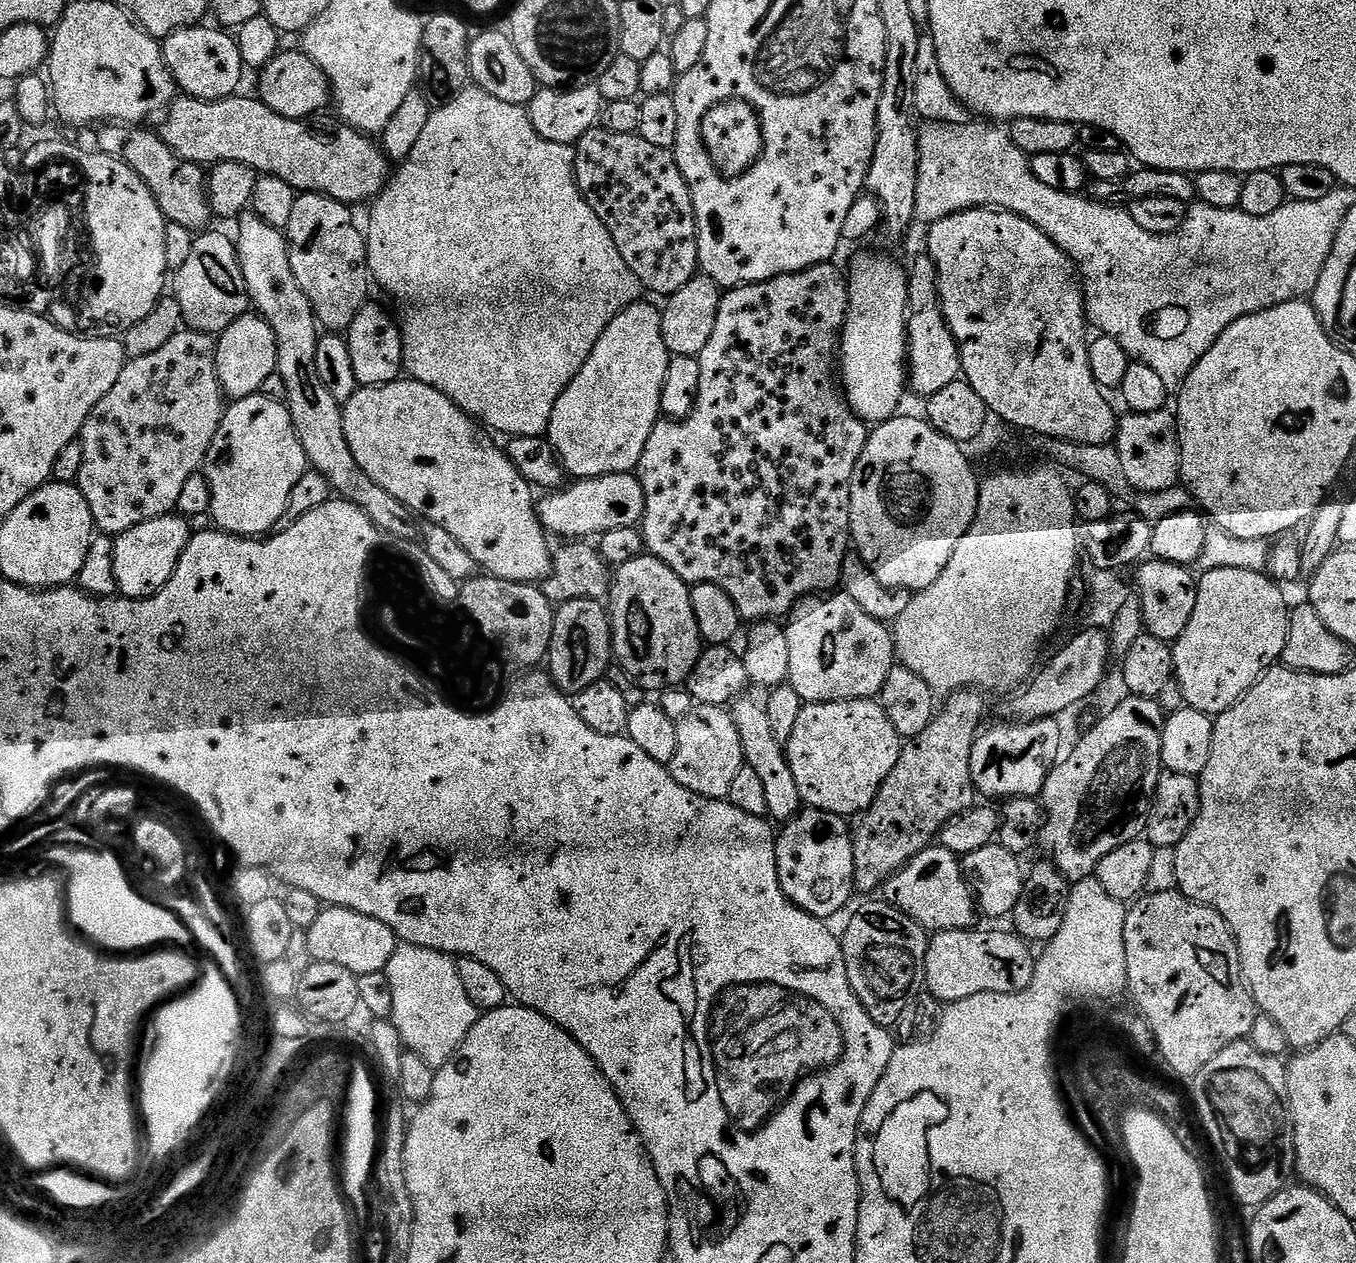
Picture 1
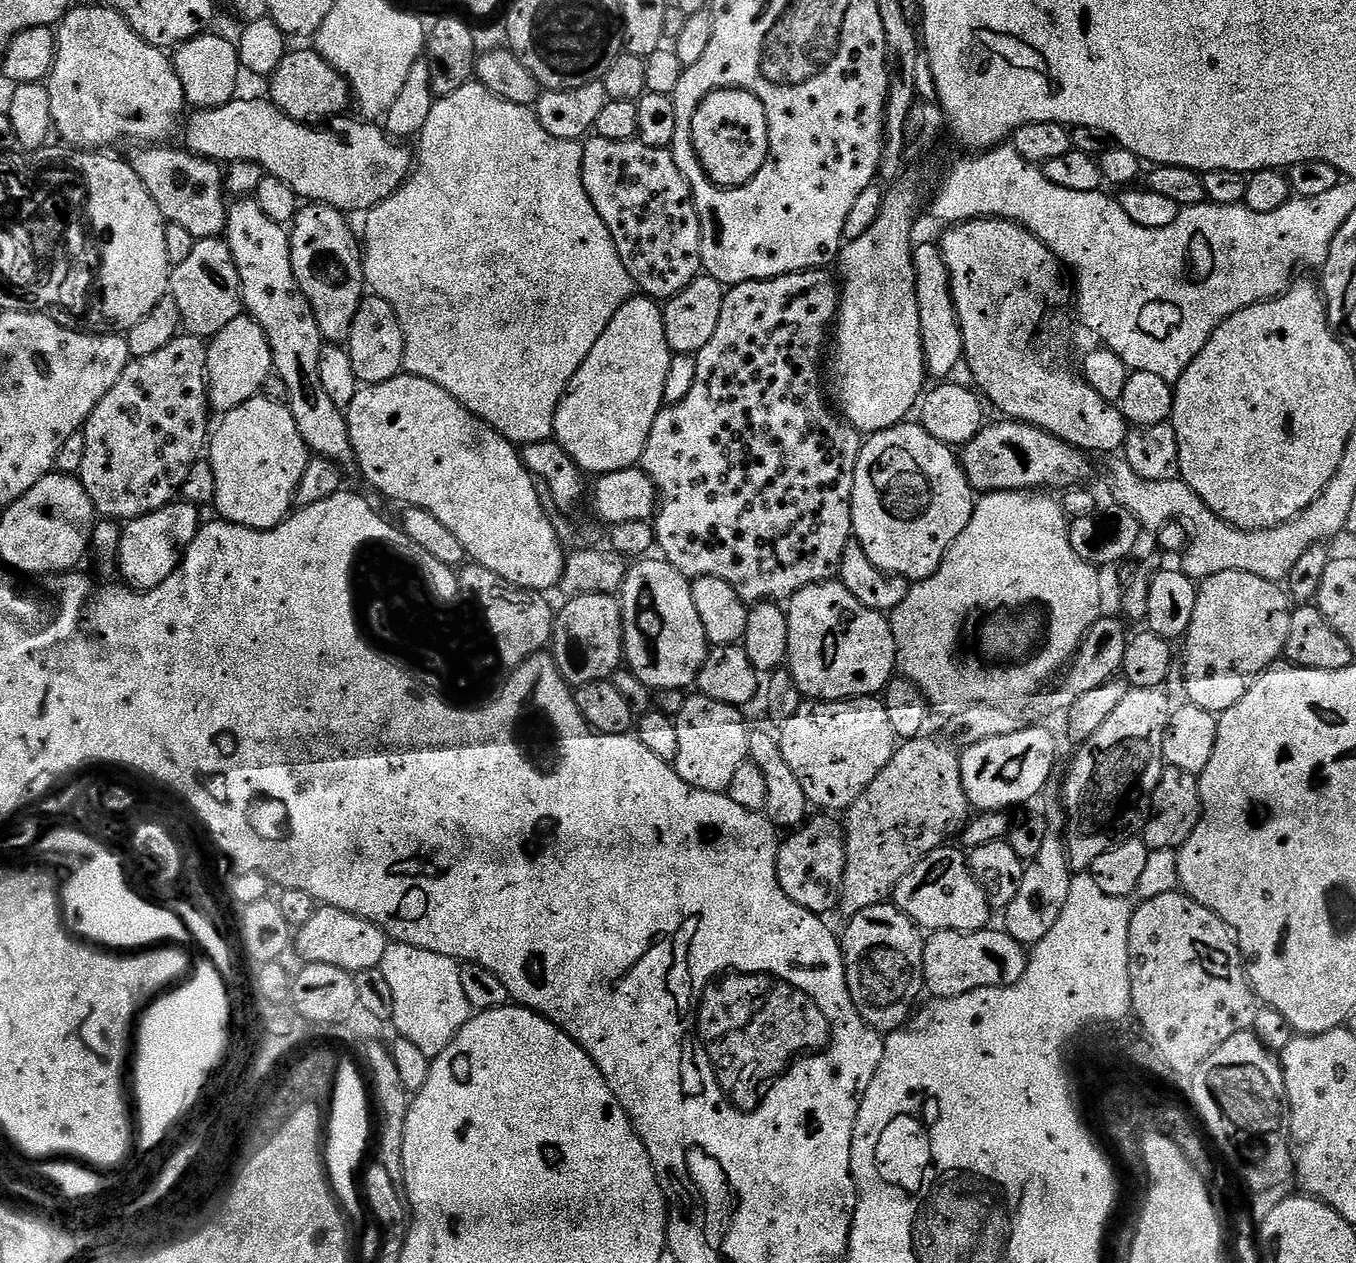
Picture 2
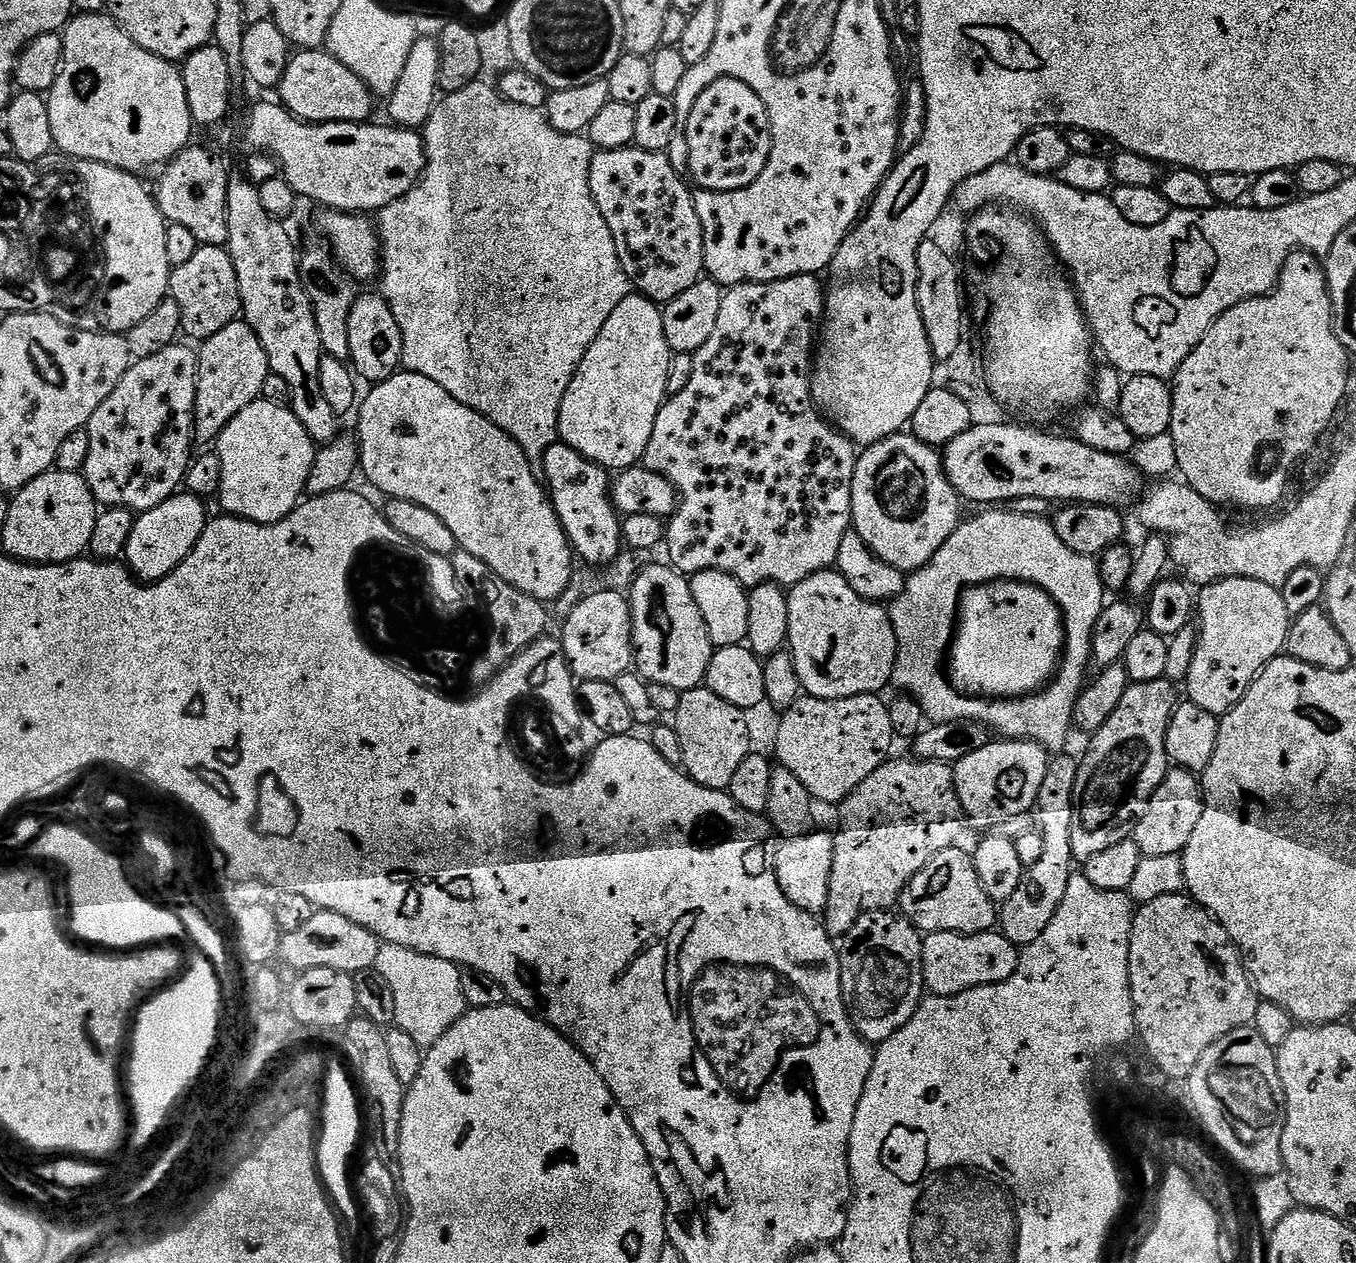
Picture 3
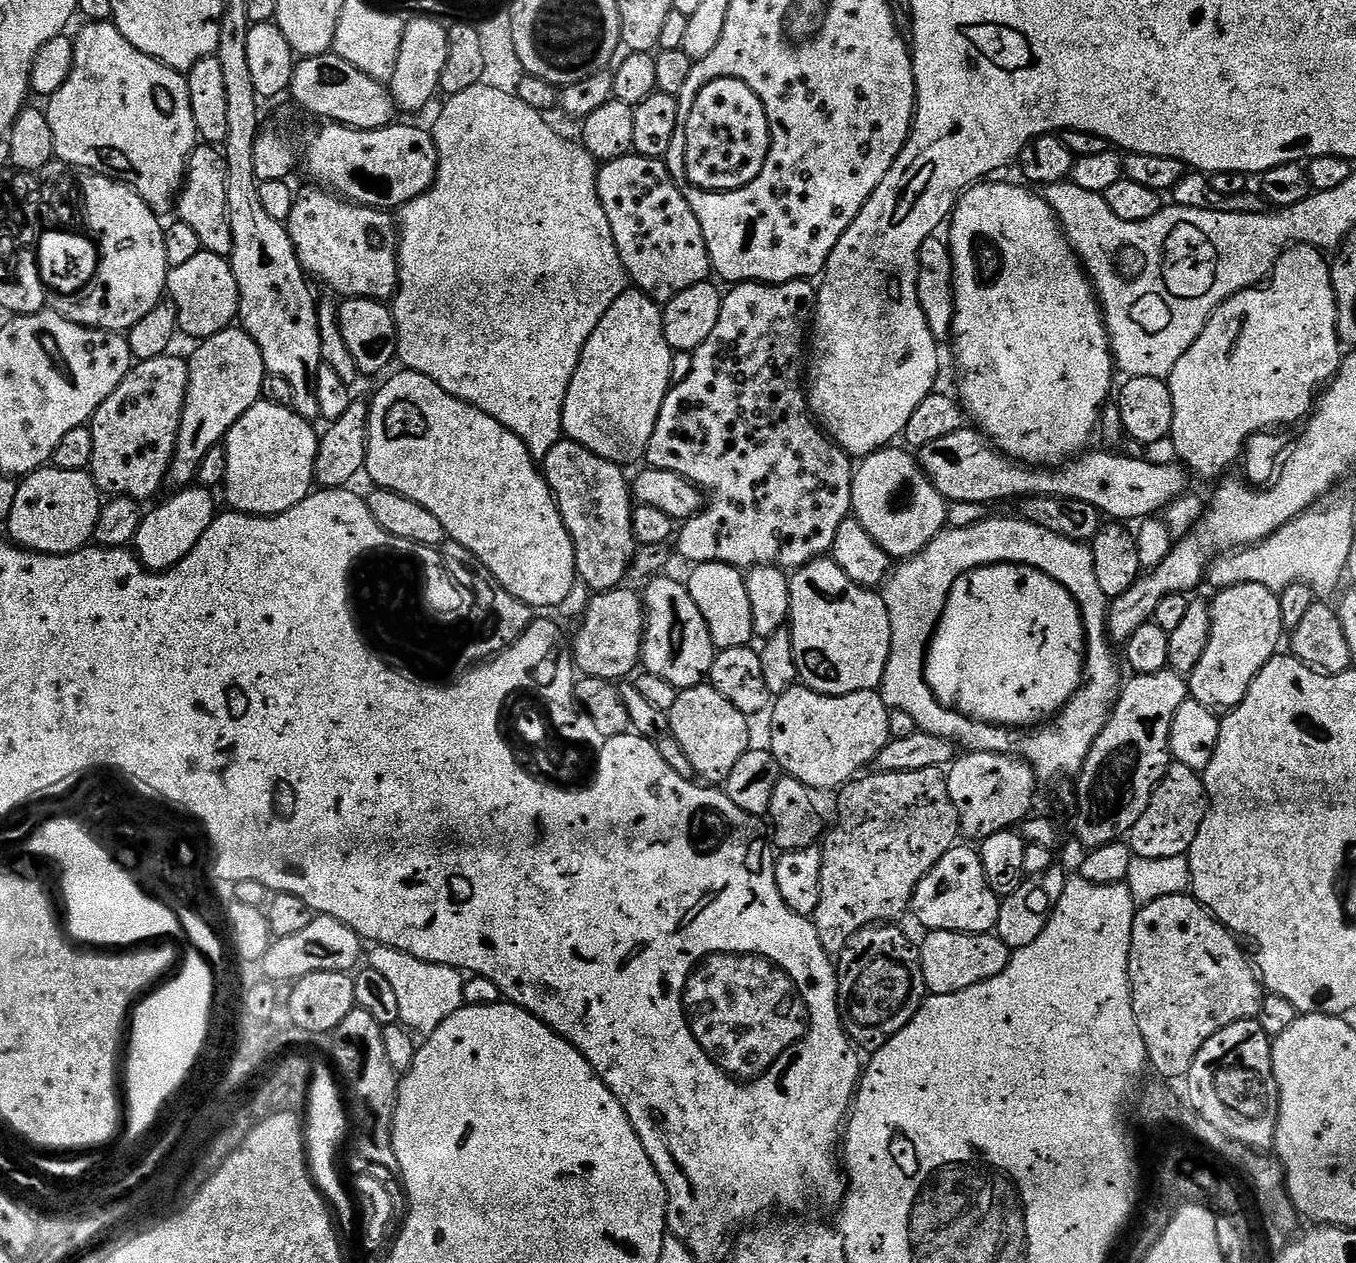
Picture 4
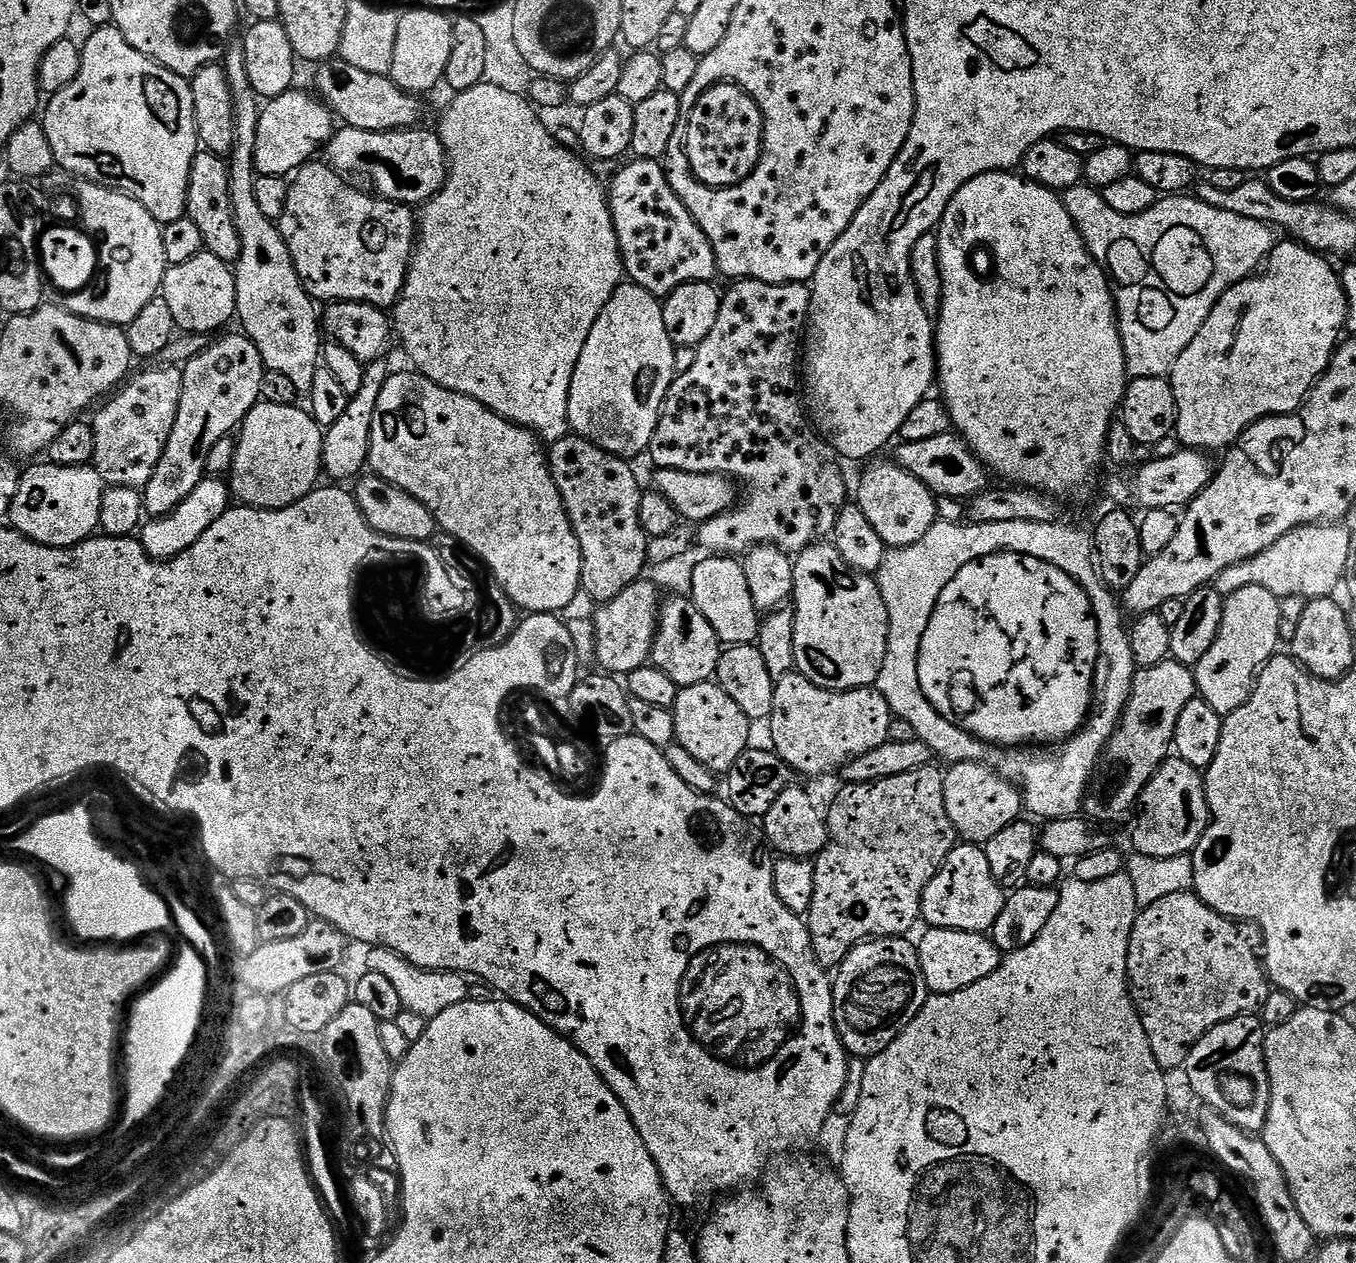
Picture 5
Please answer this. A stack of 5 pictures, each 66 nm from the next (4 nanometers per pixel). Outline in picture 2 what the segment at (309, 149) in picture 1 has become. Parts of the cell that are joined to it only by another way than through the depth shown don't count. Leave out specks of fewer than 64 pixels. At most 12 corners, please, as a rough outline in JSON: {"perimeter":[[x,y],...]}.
{"perimeter":[[237,98],[183,147],[245,160],[301,201],[367,213],[413,153],[359,119],[300,124]]}

